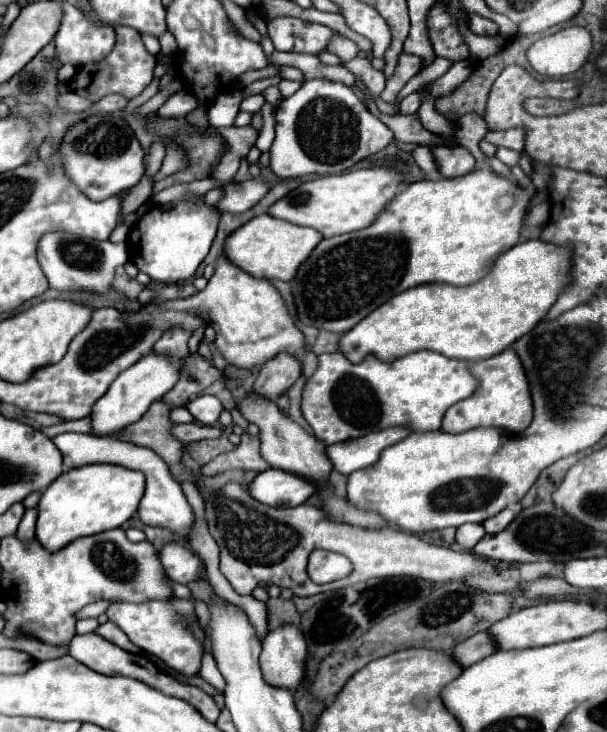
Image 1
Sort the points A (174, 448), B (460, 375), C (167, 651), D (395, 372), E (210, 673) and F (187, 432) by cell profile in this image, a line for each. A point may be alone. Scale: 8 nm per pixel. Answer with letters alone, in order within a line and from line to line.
A
B D
C
E
F

